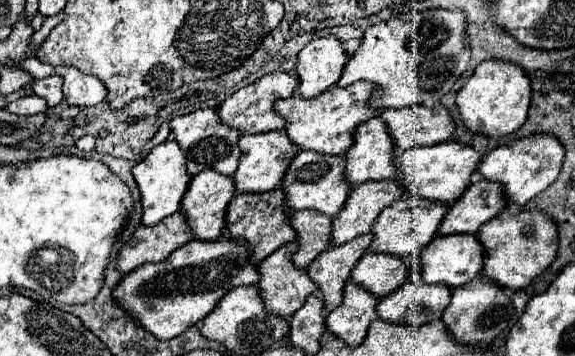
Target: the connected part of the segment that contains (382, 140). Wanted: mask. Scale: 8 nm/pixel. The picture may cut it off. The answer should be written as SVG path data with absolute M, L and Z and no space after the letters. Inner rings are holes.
M372 117L356 127L354 145L346 151L346 179L352 185L382 181L396 175L394 141L382 121Z

